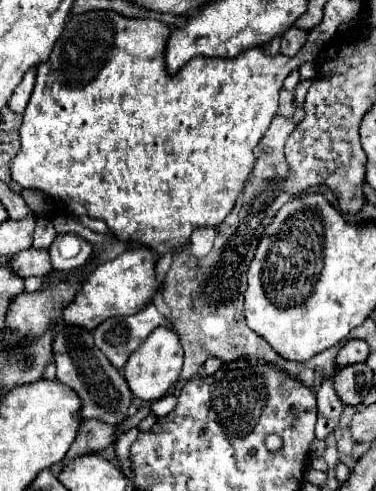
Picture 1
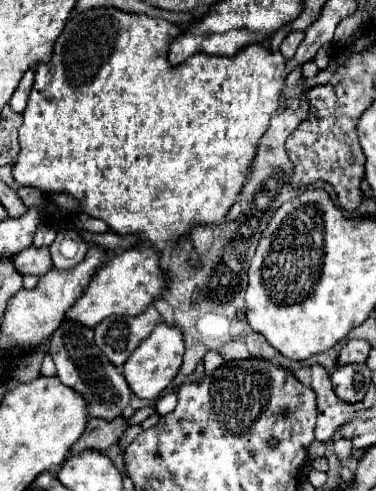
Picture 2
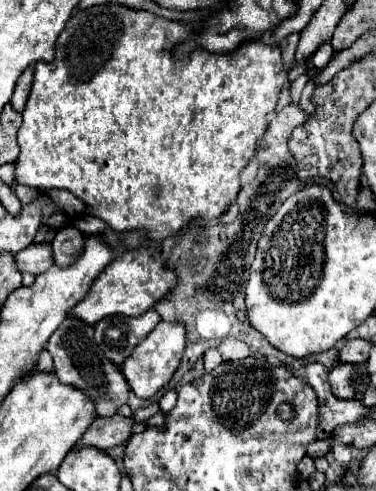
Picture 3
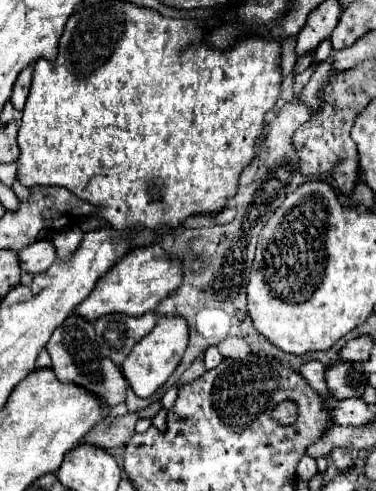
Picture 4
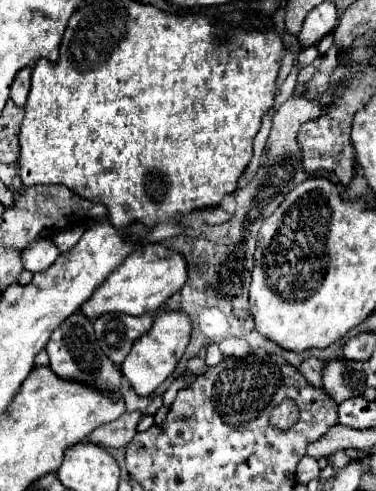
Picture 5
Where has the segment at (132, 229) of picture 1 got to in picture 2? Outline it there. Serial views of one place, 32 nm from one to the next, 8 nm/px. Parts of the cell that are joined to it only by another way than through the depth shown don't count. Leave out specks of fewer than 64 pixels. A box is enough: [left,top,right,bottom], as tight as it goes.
[12,8,290,252]

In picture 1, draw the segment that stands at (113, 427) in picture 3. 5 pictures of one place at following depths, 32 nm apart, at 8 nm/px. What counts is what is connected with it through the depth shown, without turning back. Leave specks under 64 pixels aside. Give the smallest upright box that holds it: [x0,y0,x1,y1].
[60,420,116,468]

